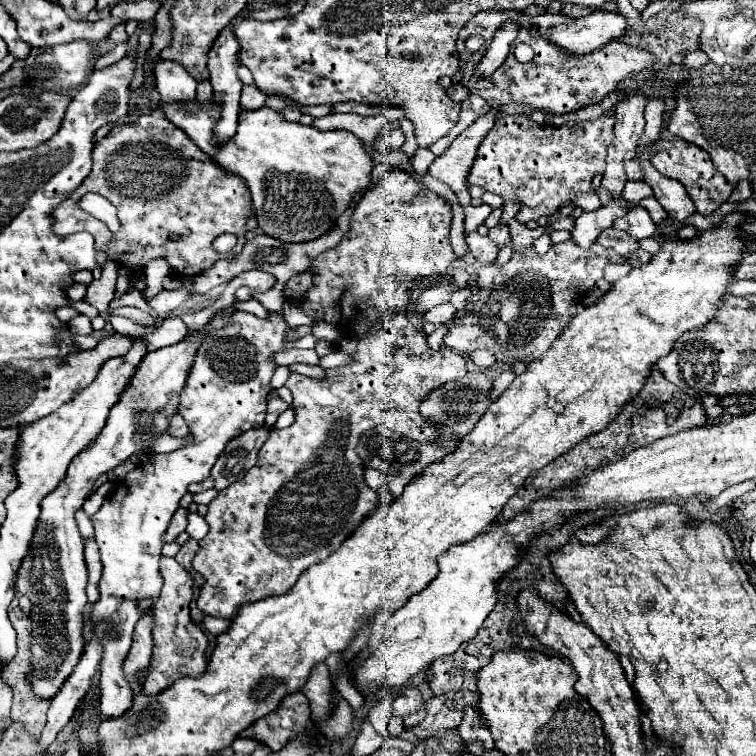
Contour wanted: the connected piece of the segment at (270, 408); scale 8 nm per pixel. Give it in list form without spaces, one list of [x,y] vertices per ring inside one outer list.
[[[271,392],[269,398],[267,398],[267,418],[265,418],[265,426],[267,426],[267,428],[273,428],[275,422],[277,422],[277,416],[279,416],[283,410],[287,410],[287,404],[285,404],[275,392]]]

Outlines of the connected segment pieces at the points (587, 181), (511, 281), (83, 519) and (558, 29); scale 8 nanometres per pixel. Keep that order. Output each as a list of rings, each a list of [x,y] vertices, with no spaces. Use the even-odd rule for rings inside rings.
[[[611,108],[607,116],[601,116],[597,120],[567,122],[563,126],[541,126],[529,116],[501,116],[485,136],[483,146],[479,146],[479,154],[473,162],[467,180],[483,188],[485,192],[499,194],[503,200],[519,202],[521,212],[517,212],[515,218],[523,224],[531,220],[539,220],[541,216],[551,216],[553,212],[557,212],[567,204],[579,206],[583,212],[597,210],[601,202],[599,196],[593,194],[591,180],[593,176],[603,174],[605,170],[605,154],[613,138],[613,126],[615,126],[615,108]]]
[[[567,240],[563,244],[553,244],[545,256],[539,256],[535,250],[513,250],[511,260],[505,266],[499,264],[483,264],[477,270],[477,304],[465,312],[465,316],[449,320],[447,334],[443,336],[443,344],[455,352],[469,354],[475,350],[489,350],[497,362],[513,364],[513,362],[533,362],[535,358],[543,356],[543,352],[549,350],[551,342],[557,338],[557,334],[567,326],[567,322],[577,314],[577,306],[581,302],[581,296],[595,288],[595,282],[603,278],[603,270],[607,264],[625,262],[623,256],[615,254],[613,250],[607,250],[599,246],[597,242],[591,244],[587,250],[581,246],[575,246],[575,242]],[[497,326],[507,330],[507,336],[497,336]]]
[[[79,510],[79,512],[75,514],[75,518],[77,518],[77,524],[79,524],[81,536],[83,536],[85,540],[87,540],[87,538],[93,538],[93,526],[91,526],[91,520],[85,516],[85,512]]]
[[[543,12],[535,18],[535,24],[539,28],[539,34],[547,38],[549,42],[555,42],[561,50],[567,50],[569,54],[591,54],[593,50],[601,48],[613,38],[623,38],[625,36],[625,18],[621,14],[611,14],[611,12],[593,12],[583,18],[569,18],[563,14],[549,14]]]

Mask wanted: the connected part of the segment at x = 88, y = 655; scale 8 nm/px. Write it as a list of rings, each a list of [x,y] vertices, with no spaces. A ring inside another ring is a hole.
[[[93,636],[93,640],[85,644],[85,652],[83,652],[79,664],[75,666],[71,678],[67,678],[67,682],[63,684],[59,694],[55,698],[51,698],[51,706],[47,712],[47,724],[37,738],[41,752],[47,752],[49,746],[59,738],[59,734],[71,722],[73,712],[77,710],[83,696],[89,692],[89,688],[93,684],[93,674],[97,672],[97,668],[101,664],[101,656],[103,656],[103,646],[101,646],[99,638]]]

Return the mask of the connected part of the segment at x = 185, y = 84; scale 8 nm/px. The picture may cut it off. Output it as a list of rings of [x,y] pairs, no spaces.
[[[159,60],[155,64],[155,88],[161,104],[187,104],[195,100],[197,82],[181,64]]]

